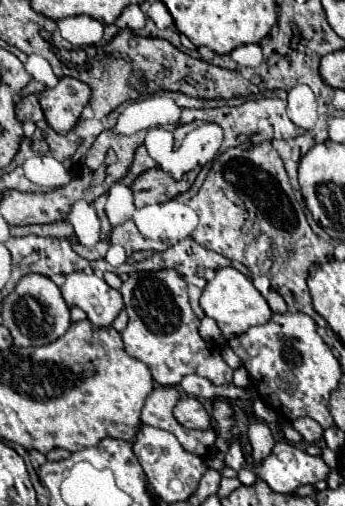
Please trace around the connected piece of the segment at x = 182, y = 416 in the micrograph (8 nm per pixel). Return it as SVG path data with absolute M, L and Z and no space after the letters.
M184 395L176 407L174 407L174 417L178 423L182 423L184 427L190 427L190 429L200 429L200 431L206 431L212 427L210 423L210 415L208 411L204 409L204 405L196 399L196 397L190 397L190 395Z

